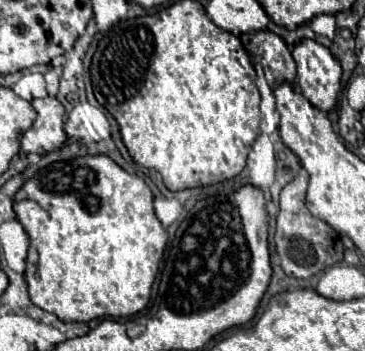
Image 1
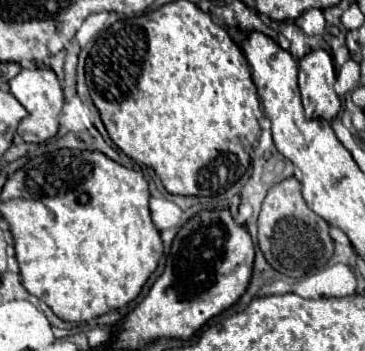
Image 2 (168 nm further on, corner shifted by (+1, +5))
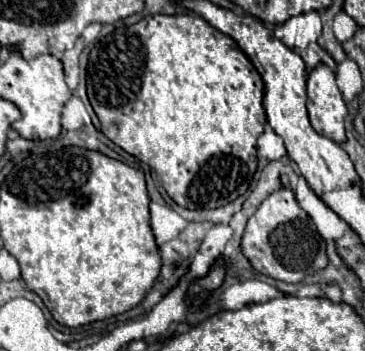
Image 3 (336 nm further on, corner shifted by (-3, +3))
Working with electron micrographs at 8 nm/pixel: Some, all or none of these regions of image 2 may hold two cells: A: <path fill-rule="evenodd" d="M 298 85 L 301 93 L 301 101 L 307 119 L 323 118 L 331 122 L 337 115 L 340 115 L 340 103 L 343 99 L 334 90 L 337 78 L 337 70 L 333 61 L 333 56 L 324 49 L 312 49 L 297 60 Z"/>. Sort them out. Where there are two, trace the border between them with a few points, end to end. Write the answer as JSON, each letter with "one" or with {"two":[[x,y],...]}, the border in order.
{"A":"one"}

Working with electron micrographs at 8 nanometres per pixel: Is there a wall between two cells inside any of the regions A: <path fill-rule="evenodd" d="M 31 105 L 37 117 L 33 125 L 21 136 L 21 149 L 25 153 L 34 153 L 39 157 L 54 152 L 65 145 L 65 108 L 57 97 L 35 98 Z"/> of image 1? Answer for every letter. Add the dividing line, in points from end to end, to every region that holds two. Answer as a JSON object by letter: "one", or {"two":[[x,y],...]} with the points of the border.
{"A":"one"}

